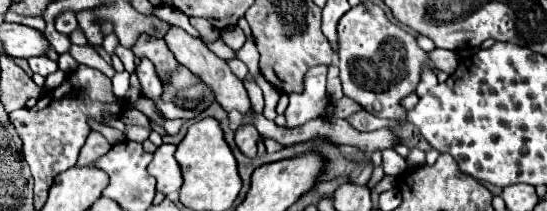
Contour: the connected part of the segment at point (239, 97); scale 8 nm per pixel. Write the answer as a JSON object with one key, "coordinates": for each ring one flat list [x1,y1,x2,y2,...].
{"coordinates":[[173,26,171,32,165,34,165,42,167,42,169,50,175,54,175,58,177,58,181,64,185,64,191,72,199,74,199,76,205,80,205,84,215,92,215,100,221,104,221,108,223,108,225,112,231,112,231,110,239,110,241,114,247,114,247,112,249,112,249,98,245,96,243,82,227,68,227,62,221,60,221,58,217,58,199,38,193,38,193,36,189,36,185,30]]}

